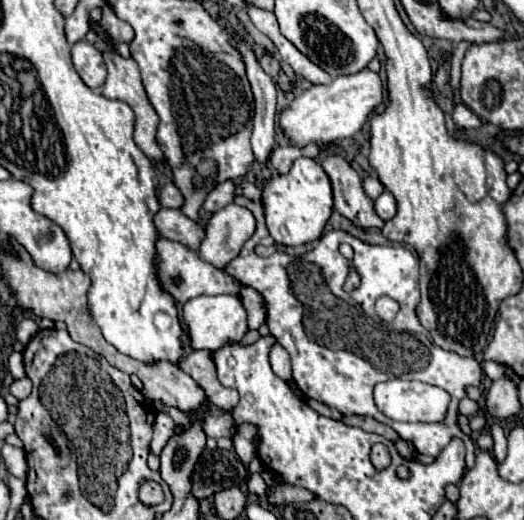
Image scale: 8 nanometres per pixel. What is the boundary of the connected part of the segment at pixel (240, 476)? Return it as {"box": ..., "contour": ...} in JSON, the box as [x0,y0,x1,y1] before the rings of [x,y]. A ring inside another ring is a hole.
{"box":[193,450,247,500],"contour":[[[205,450],[193,472],[193,494],[197,500],[211,498],[215,492],[233,484],[245,484],[247,468],[237,462],[237,454],[231,450]]]}

